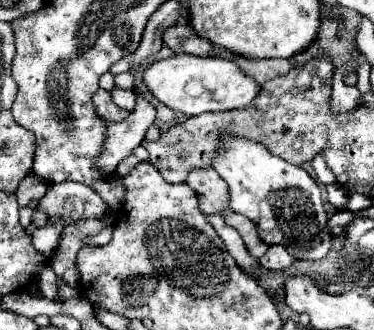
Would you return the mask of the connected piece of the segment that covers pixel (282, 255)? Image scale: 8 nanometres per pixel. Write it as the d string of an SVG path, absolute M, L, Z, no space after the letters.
M275 244L275 246L269 246L267 254L265 254L259 262L261 262L261 266L265 266L265 268L269 268L269 270L283 270L283 268L291 266L293 260L295 260L295 258L293 258L283 246Z

